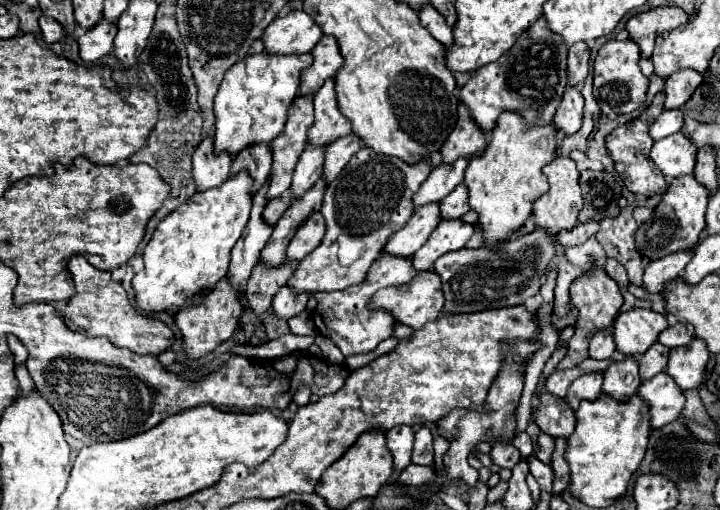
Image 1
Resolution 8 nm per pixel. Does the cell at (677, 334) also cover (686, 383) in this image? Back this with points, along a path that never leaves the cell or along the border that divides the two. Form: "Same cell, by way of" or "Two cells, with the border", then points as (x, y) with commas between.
Two cells, with the border (670, 349), (681, 347), (682, 345), (688, 345), (688, 343), (690, 343), (690, 341), (693, 341), (695, 338)

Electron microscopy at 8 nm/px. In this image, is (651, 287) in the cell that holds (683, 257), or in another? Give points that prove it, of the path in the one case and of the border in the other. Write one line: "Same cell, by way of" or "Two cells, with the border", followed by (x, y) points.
Same cell, by way of (669, 271)

